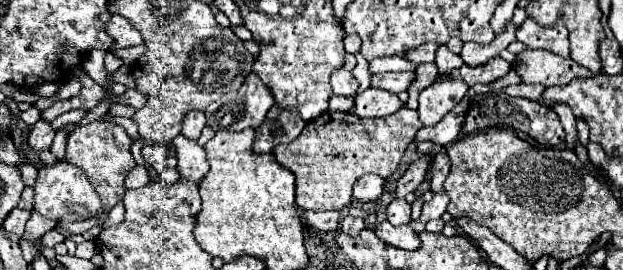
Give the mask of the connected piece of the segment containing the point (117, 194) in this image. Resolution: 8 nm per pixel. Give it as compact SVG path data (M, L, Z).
M93 121L69 133L65 161L81 167L87 173L97 195L101 197L101 211L97 211L97 215L85 215L85 219L99 219L101 215L107 215L123 199L123 193L125 193L123 179L127 171L135 167L135 159L131 153L131 137L123 127L107 121Z

